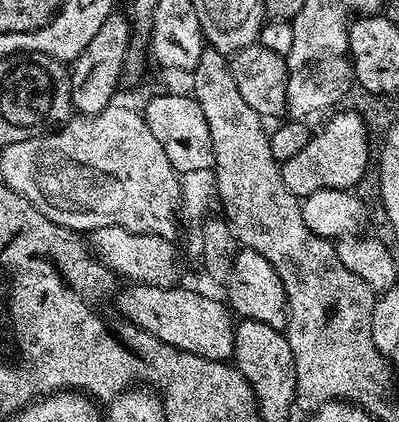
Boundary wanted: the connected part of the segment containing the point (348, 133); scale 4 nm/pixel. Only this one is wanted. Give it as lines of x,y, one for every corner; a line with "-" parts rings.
353,109
342,111
334,112
329,117
332,118
312,134
310,141
300,153
280,164
279,173
282,181
296,198
302,199
321,188
350,190
360,181
367,167
369,130
359,112

